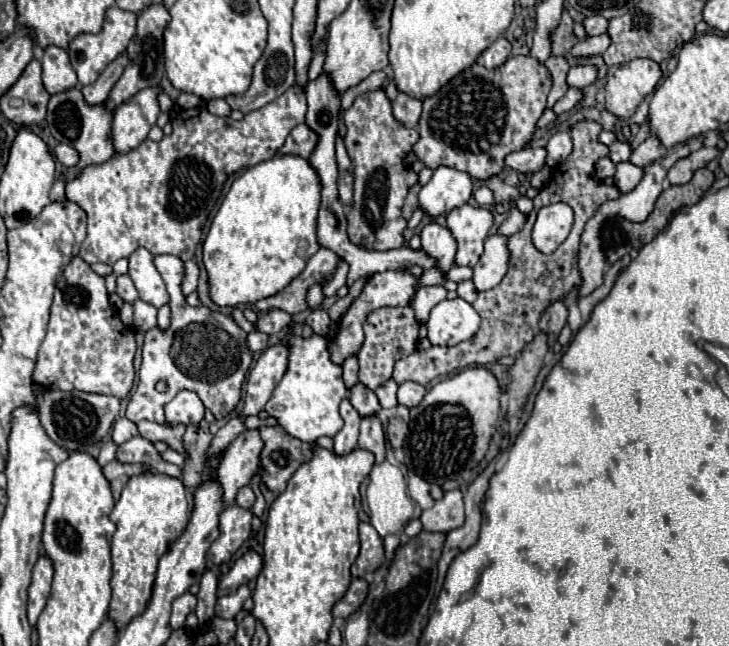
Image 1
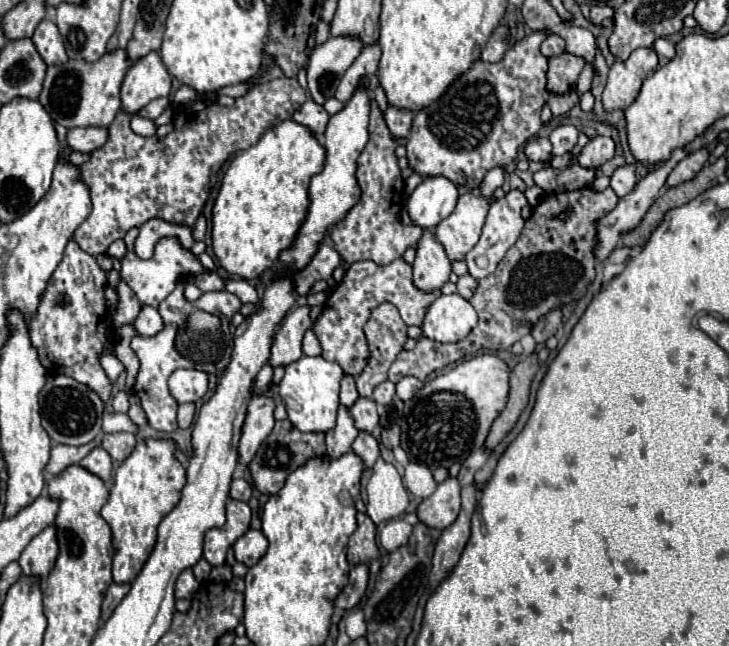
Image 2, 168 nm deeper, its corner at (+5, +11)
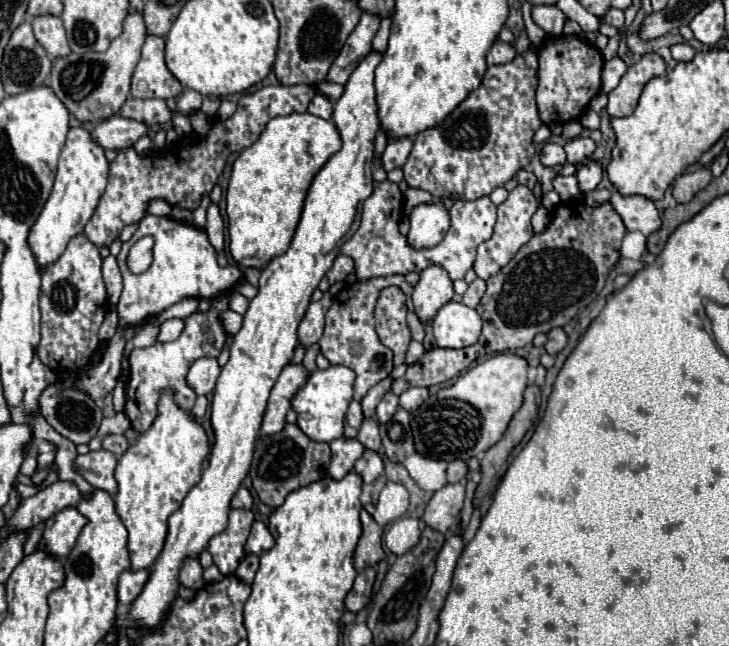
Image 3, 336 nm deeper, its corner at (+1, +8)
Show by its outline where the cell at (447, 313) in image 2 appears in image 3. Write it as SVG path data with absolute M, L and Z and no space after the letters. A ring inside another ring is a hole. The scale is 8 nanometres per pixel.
M448 302L438 310L432 328L438 348L466 348L478 340L482 320L474 308L462 302Z

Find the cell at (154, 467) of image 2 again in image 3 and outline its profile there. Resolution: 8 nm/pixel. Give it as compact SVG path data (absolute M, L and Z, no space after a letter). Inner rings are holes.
M162 390L158 400L158 414L152 426L136 438L136 442L122 454L116 466L118 494L114 498L116 512L128 530L128 552L132 570L150 568L162 552L168 534L168 516L176 512L184 496L198 484L202 462L210 454L208 434L194 414L182 410L172 390Z

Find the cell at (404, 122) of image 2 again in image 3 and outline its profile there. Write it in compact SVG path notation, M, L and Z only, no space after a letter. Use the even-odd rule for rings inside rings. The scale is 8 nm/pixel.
M402 138L402 140L388 140L388 146L382 156L382 166L386 172L394 168L402 168L406 164L406 158L412 150L412 138Z

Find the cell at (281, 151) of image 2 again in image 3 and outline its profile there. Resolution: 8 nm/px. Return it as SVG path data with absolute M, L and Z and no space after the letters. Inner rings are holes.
M294 112L288 116L272 118L260 138L244 148L232 166L232 176L226 192L226 214L230 232L230 252L234 260L244 268L264 268L274 256L288 250L294 230L298 226L306 192L316 172L328 162L328 158L342 148L342 138L332 120L318 118L310 112Z

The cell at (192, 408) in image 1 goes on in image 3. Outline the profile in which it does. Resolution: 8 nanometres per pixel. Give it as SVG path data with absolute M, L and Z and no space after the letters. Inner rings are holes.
M200 358L192 364L190 372L188 372L188 380L190 386L200 394L210 394L216 386L216 380L220 376L220 366L216 358Z

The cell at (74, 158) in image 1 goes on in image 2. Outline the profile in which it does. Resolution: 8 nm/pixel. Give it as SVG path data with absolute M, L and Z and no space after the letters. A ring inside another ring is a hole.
M74 127L74 129L68 129L68 133L66 133L66 145L72 151L90 153L104 145L106 133L108 133L108 129L94 129L94 127L78 129L78 127Z

